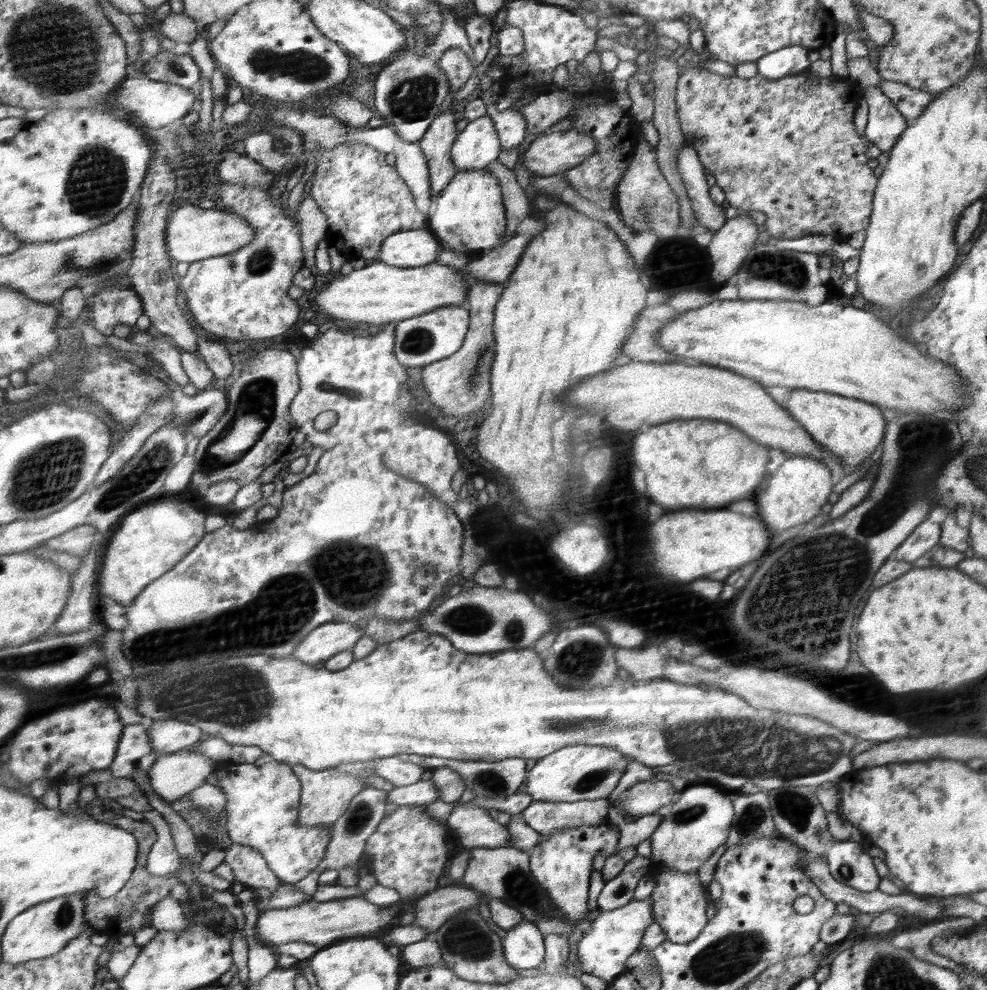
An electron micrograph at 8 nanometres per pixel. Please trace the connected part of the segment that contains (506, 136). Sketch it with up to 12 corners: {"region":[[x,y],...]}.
{"region":[[516,109],[491,116],[503,150],[519,146],[527,121]]}

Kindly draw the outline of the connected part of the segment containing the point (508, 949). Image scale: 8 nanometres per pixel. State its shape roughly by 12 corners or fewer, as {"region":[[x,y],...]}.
{"region":[[523,919],[503,937],[504,955],[518,968],[537,968],[543,934]]}

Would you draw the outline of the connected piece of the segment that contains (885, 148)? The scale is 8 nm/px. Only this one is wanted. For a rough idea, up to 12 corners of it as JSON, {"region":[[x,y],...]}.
{"region":[[876,85],[862,88],[868,103],[864,136],[890,152],[908,125]]}

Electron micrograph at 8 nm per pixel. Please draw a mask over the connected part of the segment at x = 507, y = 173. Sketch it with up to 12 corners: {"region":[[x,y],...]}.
{"region":[[498,159],[486,166],[500,180],[507,230],[502,244],[516,236],[531,216],[525,190],[514,170]]}

